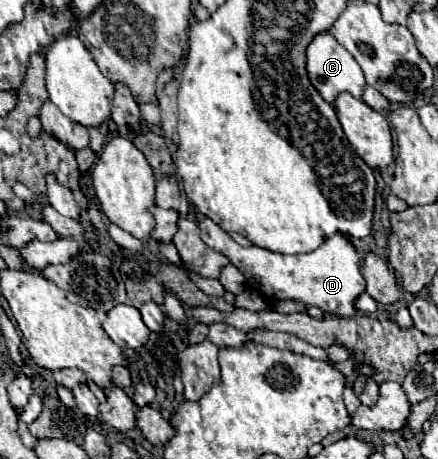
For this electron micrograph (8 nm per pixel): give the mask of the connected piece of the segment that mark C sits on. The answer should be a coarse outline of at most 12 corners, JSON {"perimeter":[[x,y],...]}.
{"perimeter":[[321,33],[307,47],[307,75],[327,103],[365,87],[353,55]]}

